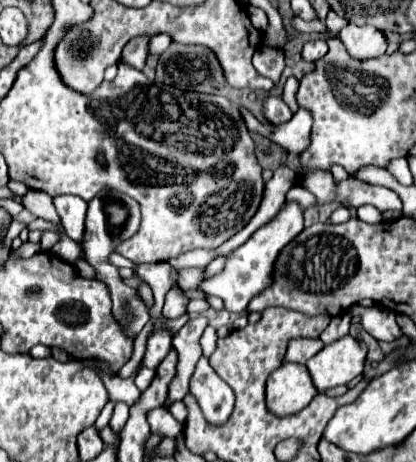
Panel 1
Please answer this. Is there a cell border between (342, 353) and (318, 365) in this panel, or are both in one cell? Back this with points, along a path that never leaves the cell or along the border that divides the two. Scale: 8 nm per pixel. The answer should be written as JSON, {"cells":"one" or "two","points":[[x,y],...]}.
{"cells":"one","points":[[328,361]]}

